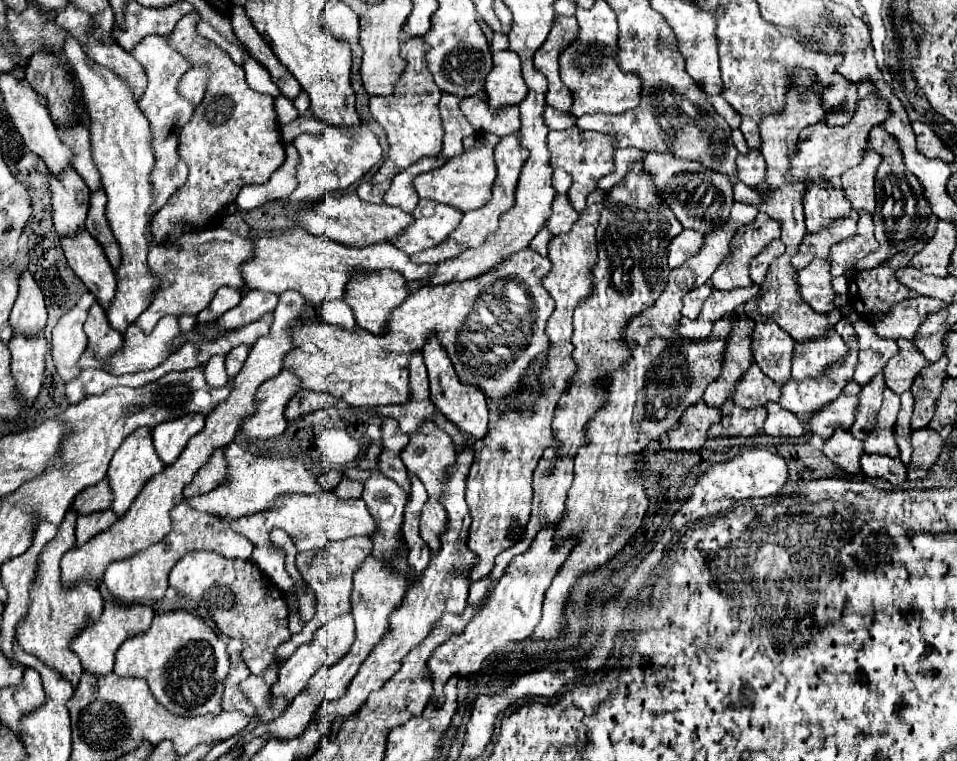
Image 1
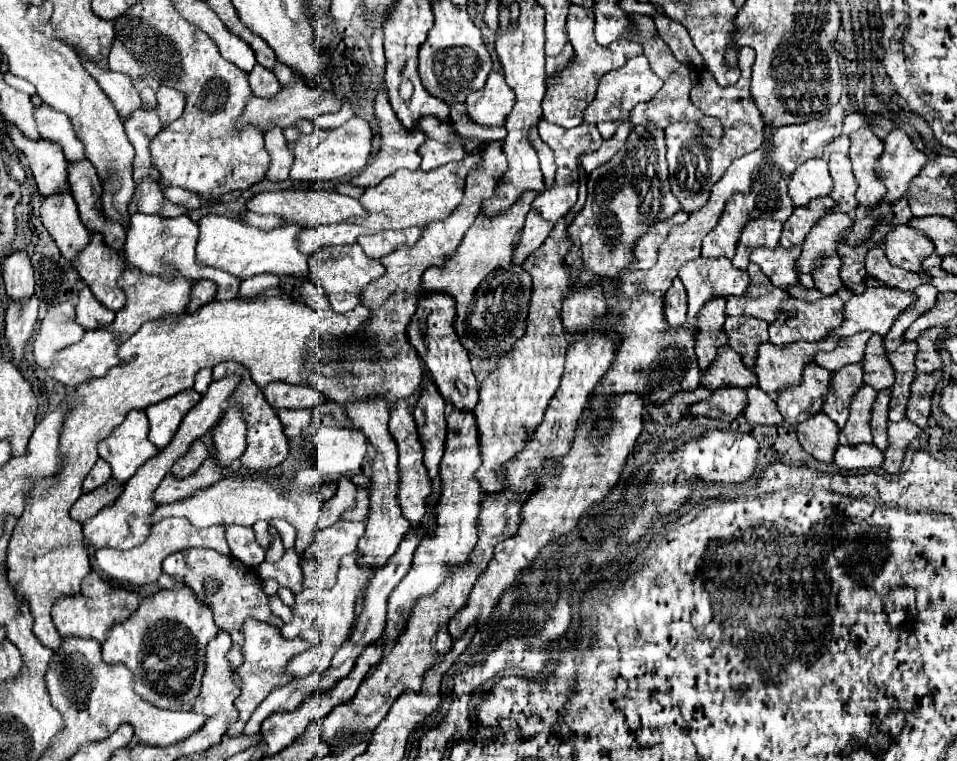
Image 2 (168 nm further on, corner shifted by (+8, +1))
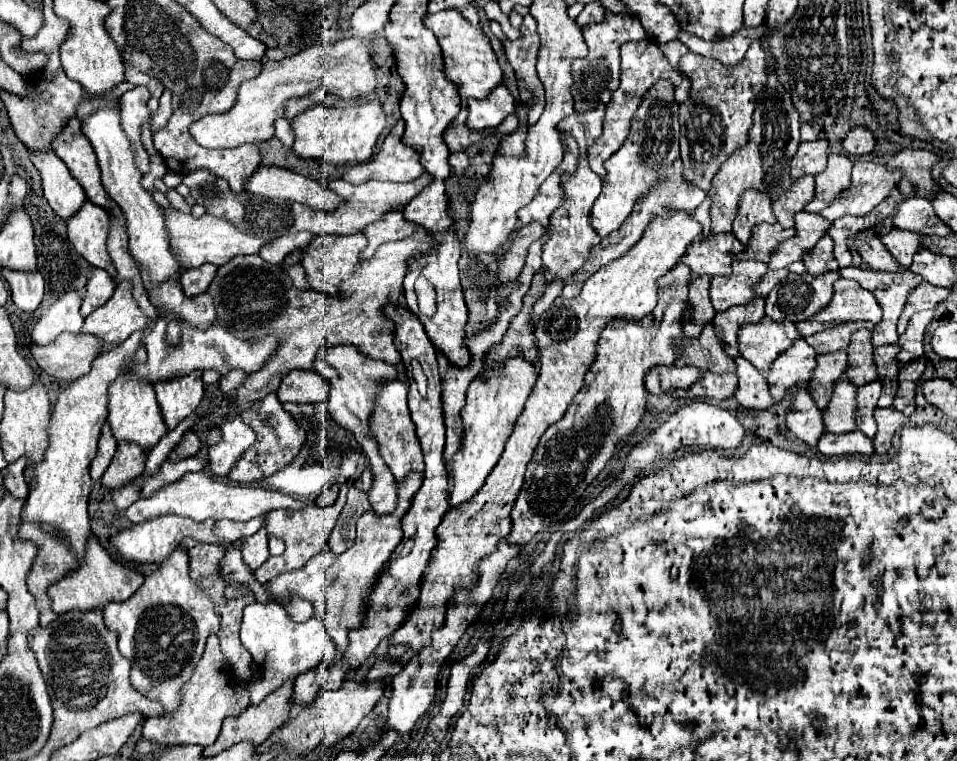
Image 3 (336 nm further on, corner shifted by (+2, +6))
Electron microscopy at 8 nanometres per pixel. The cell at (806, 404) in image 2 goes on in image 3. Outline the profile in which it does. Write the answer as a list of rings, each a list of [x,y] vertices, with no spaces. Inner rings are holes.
[[[797,340],[787,352],[783,352],[767,372],[769,390],[775,402],[785,400],[797,388],[809,390],[813,368],[817,368],[817,352],[805,344],[805,340]]]

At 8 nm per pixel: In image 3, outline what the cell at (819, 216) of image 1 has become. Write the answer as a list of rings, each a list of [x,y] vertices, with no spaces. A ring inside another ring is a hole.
[[[817,138],[813,142],[801,142],[797,154],[791,160],[791,178],[817,176],[827,168],[827,140]]]

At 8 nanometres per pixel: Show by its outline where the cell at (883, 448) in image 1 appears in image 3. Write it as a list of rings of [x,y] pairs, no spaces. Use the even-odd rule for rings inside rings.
[[[841,376],[833,388],[833,398],[823,412],[825,430],[833,434],[855,432],[857,428],[857,386],[849,380],[849,376]]]

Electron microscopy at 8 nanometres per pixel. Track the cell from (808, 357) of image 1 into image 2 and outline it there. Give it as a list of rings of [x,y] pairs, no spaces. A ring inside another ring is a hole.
[[[789,295],[781,303],[781,311],[783,313],[779,313],[773,323],[769,323],[769,341],[773,345],[787,345],[791,341],[819,341],[829,329],[839,327],[839,321],[843,321],[843,301],[837,295],[827,295],[815,303],[807,303]]]

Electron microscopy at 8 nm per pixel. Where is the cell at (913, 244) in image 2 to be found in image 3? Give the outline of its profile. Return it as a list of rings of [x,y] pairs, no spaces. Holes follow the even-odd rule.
[[[893,228],[885,236],[881,236],[881,242],[895,256],[895,260],[905,268],[909,268],[909,264],[913,262],[915,252],[919,252],[923,248],[923,244],[921,244],[923,238],[919,234],[899,230],[899,228]]]

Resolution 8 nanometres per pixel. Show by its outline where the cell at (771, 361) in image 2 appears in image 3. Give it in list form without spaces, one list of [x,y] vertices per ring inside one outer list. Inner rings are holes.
[[[765,316],[757,324],[747,324],[739,332],[739,352],[743,358],[747,358],[757,370],[767,372],[773,364],[773,360],[793,346],[795,340],[803,338],[801,332],[797,332],[797,326],[789,320],[773,322],[769,316]]]

